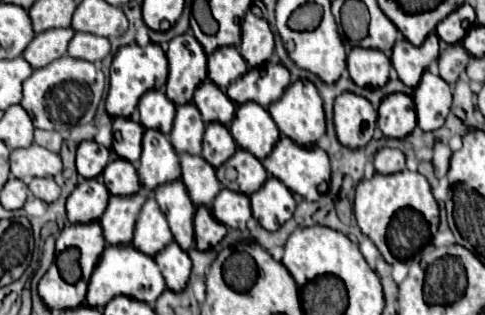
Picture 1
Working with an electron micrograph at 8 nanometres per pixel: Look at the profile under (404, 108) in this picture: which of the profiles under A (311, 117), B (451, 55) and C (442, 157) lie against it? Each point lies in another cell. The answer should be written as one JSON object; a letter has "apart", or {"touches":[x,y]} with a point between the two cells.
{"A":"apart","B":"apart","C":"apart"}

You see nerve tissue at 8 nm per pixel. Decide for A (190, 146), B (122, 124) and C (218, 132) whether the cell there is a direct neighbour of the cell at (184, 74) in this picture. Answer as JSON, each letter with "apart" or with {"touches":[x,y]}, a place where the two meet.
{"A":{"touches":[184,103]},"B":"apart","C":"apart"}

